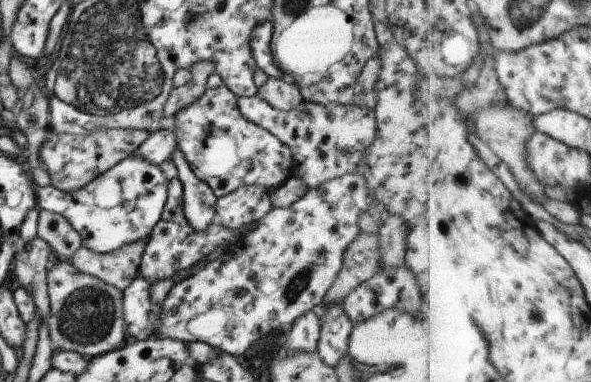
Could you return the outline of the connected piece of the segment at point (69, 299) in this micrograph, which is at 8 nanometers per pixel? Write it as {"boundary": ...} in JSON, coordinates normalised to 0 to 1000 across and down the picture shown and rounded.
{"boundary":[[[86,683],[80,717],[85,825],[78,835],[88,911],[127,921],[146,940],[162,937],[210,903],[213,856],[208,840],[208,767],[191,749],[135,717],[120,683]]]}

